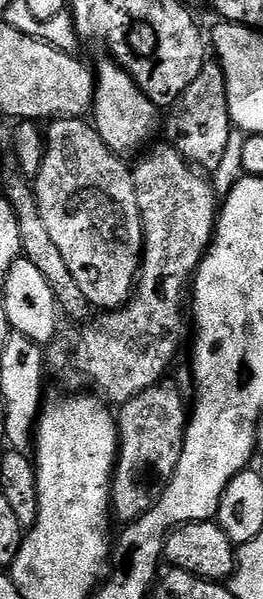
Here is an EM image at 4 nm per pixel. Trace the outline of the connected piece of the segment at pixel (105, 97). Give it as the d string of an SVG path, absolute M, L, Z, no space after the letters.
M105 57L99 65L96 64L95 74L93 124L111 150L128 155L133 149L139 148L158 127L160 130L160 108L140 91L134 79L112 58Z

